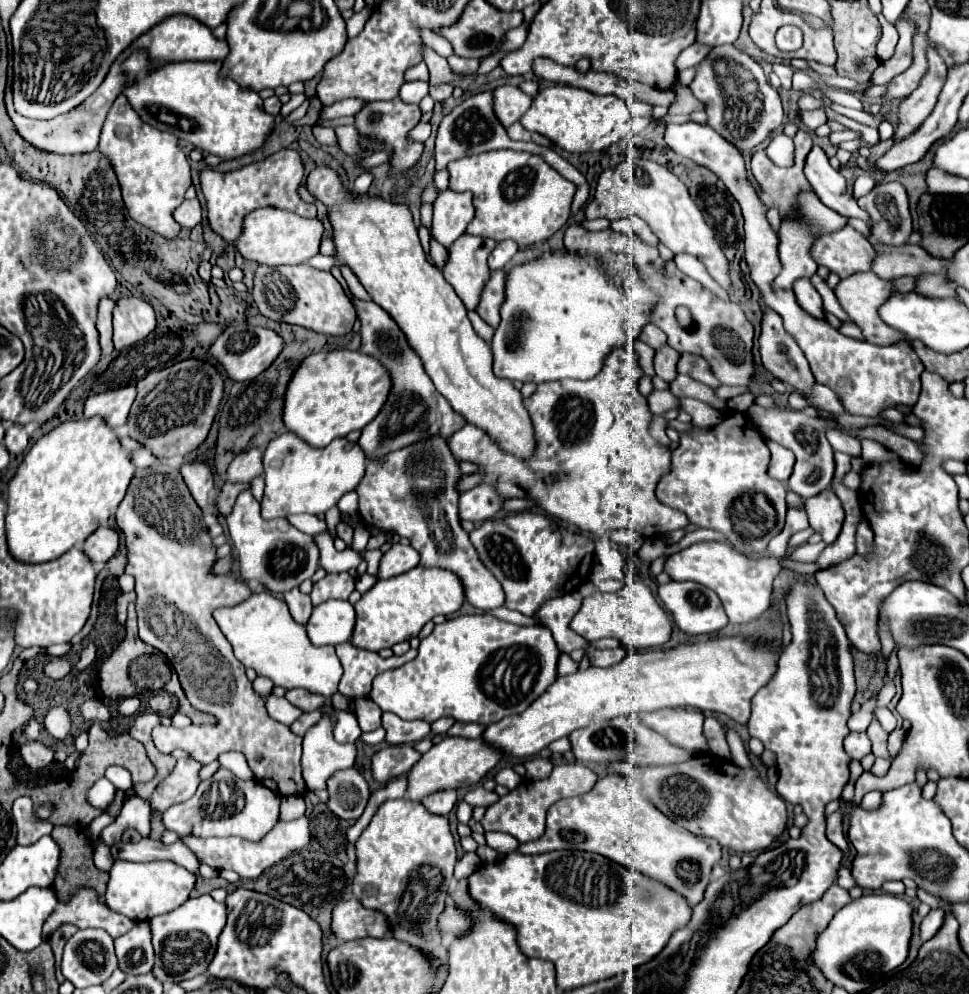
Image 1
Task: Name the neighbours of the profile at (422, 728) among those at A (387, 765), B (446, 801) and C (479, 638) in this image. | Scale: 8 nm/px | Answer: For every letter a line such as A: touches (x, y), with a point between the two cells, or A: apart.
A: touches (401, 744)
B: apart
C: touches (406, 719)

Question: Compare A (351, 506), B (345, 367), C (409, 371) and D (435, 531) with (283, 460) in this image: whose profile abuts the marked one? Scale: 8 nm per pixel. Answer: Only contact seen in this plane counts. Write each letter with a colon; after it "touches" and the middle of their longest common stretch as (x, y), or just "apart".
A: touches (344, 495)
B: touches (310, 443)
C: touches (362, 449)
D: touches (363, 476)

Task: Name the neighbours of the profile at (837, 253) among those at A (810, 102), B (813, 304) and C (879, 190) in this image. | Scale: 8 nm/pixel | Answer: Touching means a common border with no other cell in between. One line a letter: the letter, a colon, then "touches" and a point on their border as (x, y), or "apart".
A: apart
B: apart
C: touches (871, 243)

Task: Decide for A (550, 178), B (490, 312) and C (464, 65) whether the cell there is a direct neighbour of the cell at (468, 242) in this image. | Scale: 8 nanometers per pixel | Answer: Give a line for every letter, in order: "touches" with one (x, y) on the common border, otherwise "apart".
A: touches (481, 235)
B: touches (482, 288)
C: apart

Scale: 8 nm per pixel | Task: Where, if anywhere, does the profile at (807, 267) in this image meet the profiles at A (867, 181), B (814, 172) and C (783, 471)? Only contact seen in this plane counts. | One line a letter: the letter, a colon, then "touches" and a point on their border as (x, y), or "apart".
A: apart
B: touches (830, 207)
C: apart

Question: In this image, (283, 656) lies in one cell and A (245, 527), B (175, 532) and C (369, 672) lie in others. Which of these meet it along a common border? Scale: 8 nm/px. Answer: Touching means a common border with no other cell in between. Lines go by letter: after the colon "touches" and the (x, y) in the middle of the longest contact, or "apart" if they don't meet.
A: touches (270, 592)
B: touches (223, 632)
C: touches (341, 667)

